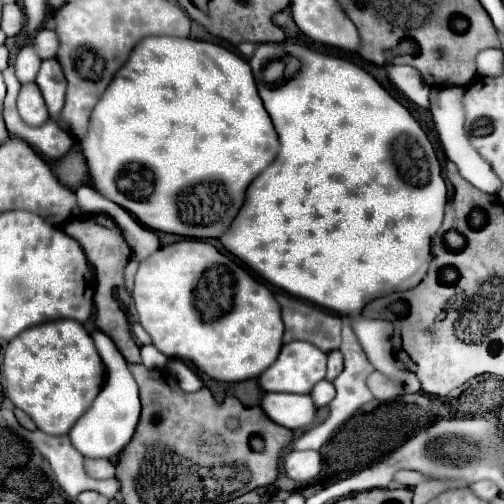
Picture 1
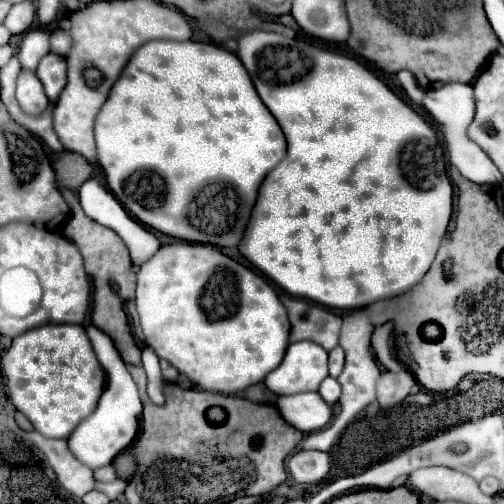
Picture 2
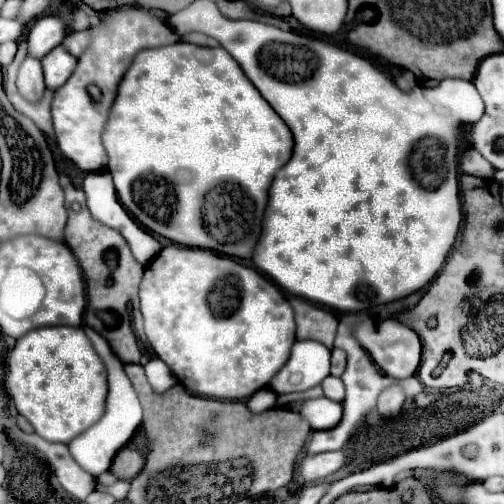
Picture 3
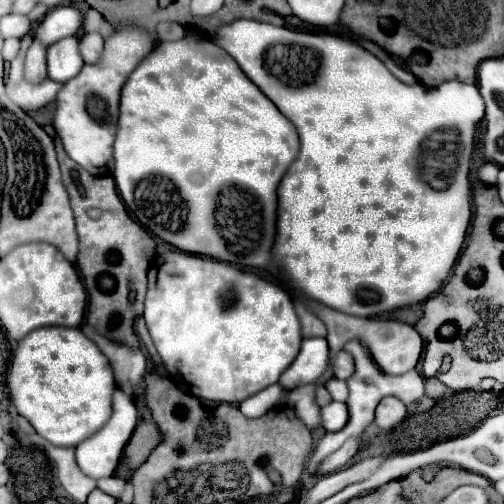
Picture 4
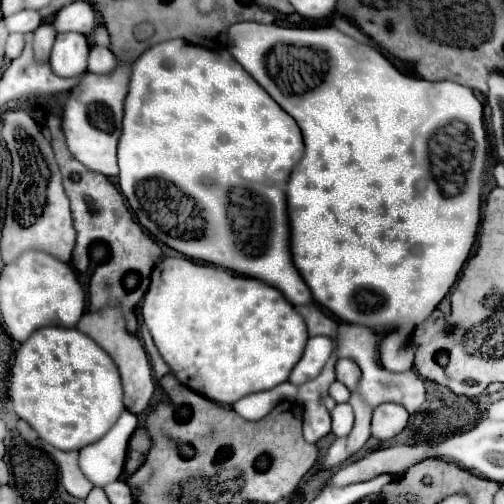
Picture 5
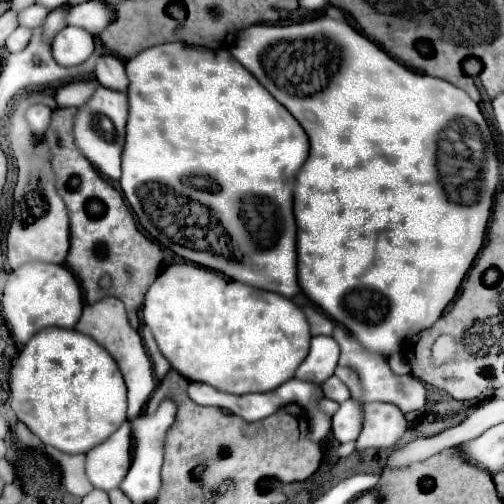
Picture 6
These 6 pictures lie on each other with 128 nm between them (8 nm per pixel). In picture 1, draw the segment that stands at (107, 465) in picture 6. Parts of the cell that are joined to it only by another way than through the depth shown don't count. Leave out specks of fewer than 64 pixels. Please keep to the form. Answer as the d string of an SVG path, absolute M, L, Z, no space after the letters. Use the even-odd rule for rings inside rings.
M94 330L92 338L94 338L96 350L106 366L106 384L104 384L102 392L96 396L92 408L72 426L70 440L84 458L114 458L124 450L124 446L132 440L132 436L136 432L138 418L140 418L138 386L136 386L134 376L128 370L124 356L120 356L120 352L112 344L112 340L108 336L104 336L104 332L100 332L100 330Z

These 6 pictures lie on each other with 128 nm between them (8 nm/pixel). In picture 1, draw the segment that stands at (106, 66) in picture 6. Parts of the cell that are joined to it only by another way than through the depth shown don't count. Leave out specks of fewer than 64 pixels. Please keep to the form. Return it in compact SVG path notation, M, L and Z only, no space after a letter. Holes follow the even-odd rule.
M42 28L36 36L34 36L34 44L36 44L36 50L40 54L42 60L46 58L56 58L56 52L58 52L58 34L54 30L46 30Z

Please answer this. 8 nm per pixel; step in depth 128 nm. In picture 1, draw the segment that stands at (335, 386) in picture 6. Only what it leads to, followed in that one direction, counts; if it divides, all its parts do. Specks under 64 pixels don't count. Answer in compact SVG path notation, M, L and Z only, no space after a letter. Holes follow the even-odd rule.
M322 380L322 382L316 384L316 388L312 388L310 396L312 396L316 406L328 406L334 400L334 396L336 396L336 388L334 388L332 382Z

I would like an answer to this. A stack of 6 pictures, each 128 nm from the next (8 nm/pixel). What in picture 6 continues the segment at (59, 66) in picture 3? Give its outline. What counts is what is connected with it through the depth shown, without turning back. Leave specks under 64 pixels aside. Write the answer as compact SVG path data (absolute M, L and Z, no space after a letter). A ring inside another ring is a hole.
M66 26L52 40L52 54L62 66L78 66L94 52L94 36L78 26Z

